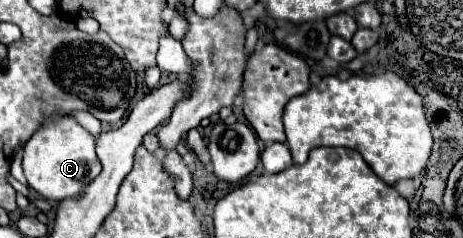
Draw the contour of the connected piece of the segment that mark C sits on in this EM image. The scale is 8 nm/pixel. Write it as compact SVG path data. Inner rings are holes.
M68 114L54 116L24 144L24 176L28 186L50 202L80 198L84 188L100 174L100 160L94 150L94 136Z

